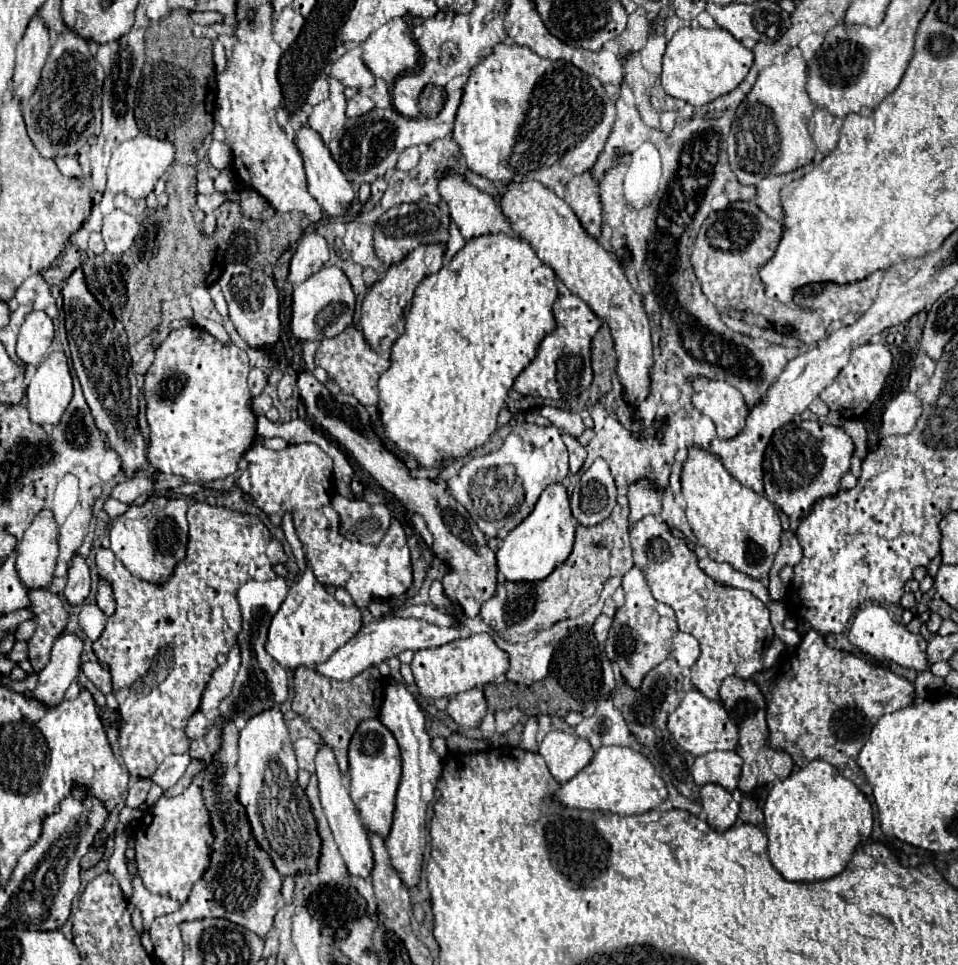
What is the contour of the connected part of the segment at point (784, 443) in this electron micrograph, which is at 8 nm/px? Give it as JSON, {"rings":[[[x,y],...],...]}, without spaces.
{"rings":[[[798,420],[774,432],[766,452],[764,452],[764,492],[766,498],[774,500],[776,508],[782,510],[792,520],[802,520],[806,512],[810,512],[812,504],[824,496],[832,496],[838,492],[840,478],[850,470],[850,456],[854,452],[852,438],[836,426],[822,424],[816,420]]]}

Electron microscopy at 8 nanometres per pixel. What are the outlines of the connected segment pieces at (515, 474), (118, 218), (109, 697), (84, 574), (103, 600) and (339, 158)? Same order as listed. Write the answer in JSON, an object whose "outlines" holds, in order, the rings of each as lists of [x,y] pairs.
{"outlines":[[[[516,424],[504,446],[492,454],[470,458],[456,476],[448,480],[448,492],[474,516],[474,522],[488,538],[502,538],[514,530],[536,506],[542,490],[568,476],[568,450],[556,426]]],[[[112,210],[102,224],[102,236],[106,242],[106,252],[112,256],[122,256],[138,234],[138,220],[122,210]]],[[[86,662],[82,666],[82,672],[88,676],[88,680],[106,696],[106,704],[110,708],[116,708],[118,702],[114,698],[114,688],[112,688],[112,680],[110,680],[110,672],[108,668],[104,668],[102,664],[98,662]]],[[[74,554],[70,564],[68,564],[68,584],[64,590],[66,600],[76,606],[82,604],[86,600],[86,596],[90,594],[90,568],[86,564],[86,558],[82,558],[80,554]]],[[[100,580],[98,584],[98,594],[96,594],[96,600],[98,600],[98,608],[106,614],[106,616],[112,616],[114,614],[114,598],[112,598],[112,590],[110,590],[110,584],[106,584],[104,580]]],[[[462,88],[452,92],[442,108],[442,112],[436,118],[404,118],[400,112],[396,112],[394,108],[388,110],[380,110],[374,108],[364,116],[358,118],[350,118],[344,126],[344,130],[328,144],[332,158],[336,160],[336,164],[340,166],[340,170],[344,172],[344,176],[360,186],[362,182],[372,184],[376,178],[384,176],[390,168],[396,166],[398,154],[408,148],[408,146],[418,146],[418,144],[430,144],[438,138],[444,138],[452,132],[454,126],[454,118],[456,118],[456,110],[462,102]]]]}

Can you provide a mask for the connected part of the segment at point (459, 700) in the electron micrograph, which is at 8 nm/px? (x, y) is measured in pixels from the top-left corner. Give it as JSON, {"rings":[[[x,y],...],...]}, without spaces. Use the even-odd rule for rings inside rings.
{"rings":[[[472,688],[470,692],[462,692],[450,698],[448,714],[462,728],[478,728],[482,718],[486,716],[486,700],[482,690]]]}

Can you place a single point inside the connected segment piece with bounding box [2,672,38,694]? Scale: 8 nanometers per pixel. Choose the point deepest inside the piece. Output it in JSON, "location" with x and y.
{"location":[27,685]}

